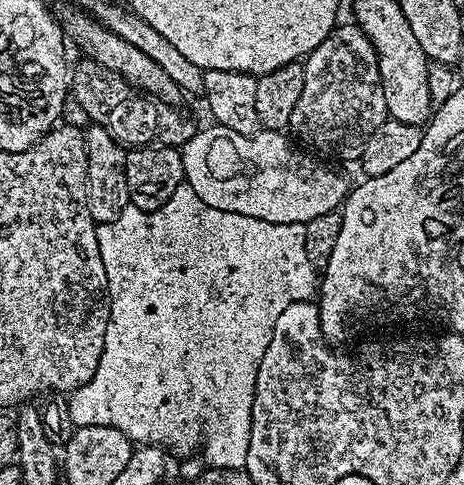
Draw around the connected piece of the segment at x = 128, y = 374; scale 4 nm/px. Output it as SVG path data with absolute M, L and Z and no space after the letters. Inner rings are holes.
M185 184L179 186L174 196L170 196L170 200L166 200L166 204L162 204L162 208L157 210L139 210L137 206L130 204L118 220L97 225L96 239L108 281L106 340L92 379L77 390L71 391L69 398L72 399L68 402L68 414L72 417L71 425L73 427L113 426L118 428L118 432L126 435L133 444L159 446L169 451L172 449L174 453L180 454L179 456L192 456L199 452L209 467L244 469L246 456L250 452L250 428L256 399L258 368L262 364L262 356L266 356L266 348L270 348L270 336L274 336L274 324L278 316L286 312L291 302L309 301L318 290L318 272L306 257L304 223L270 224L270 220L254 220L254 216L238 216L234 212L222 212L198 200L198 192L194 192L194 188Z

